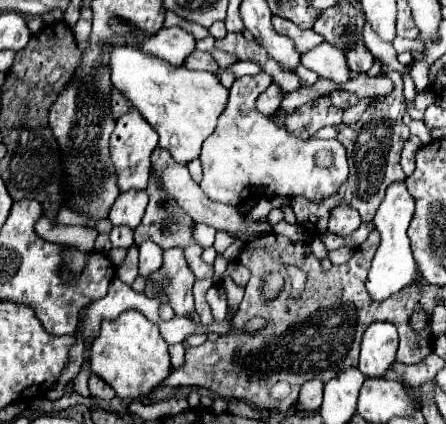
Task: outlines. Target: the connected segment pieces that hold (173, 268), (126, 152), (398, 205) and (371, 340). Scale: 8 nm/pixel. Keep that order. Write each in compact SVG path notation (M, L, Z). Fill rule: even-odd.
M170 248L164 252L164 264L160 270L152 274L154 280L164 282L164 292L174 308L176 316L188 318L194 312L194 296L192 296L192 284L194 274L186 264L186 258L180 248Z
M130 110L128 114L124 114L122 118L118 118L116 128L110 136L110 160L116 168L116 184L122 192L128 192L132 188L140 188L146 190L148 186L148 172L150 172L150 154L158 144L158 134L152 130L152 126L148 122L144 122L144 118L136 112Z
M392 182L386 188L386 198L374 216L374 226L382 234L380 248L372 260L372 268L370 268L368 280L366 280L366 290L374 300L387 299L399 292L402 286L412 284L420 276L418 266L416 266L414 256L412 256L412 250L410 250L410 238L406 234L408 224L412 220L412 214L414 214L414 198L408 192L406 184L404 182Z
M378 322L378 326L368 326L362 338L360 350L360 372L364 376L382 376L384 370L394 362L398 348L398 332L390 322Z

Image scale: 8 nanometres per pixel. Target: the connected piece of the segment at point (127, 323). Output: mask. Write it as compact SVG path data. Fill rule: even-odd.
M126 310L112 322L104 322L96 344L90 350L92 372L108 382L116 396L126 400L136 400L140 396L148 396L156 386L160 386L172 372L168 344L160 336L156 324L152 324L138 310Z

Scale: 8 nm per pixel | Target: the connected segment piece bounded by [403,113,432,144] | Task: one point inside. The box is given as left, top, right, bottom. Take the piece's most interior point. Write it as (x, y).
(417, 127)

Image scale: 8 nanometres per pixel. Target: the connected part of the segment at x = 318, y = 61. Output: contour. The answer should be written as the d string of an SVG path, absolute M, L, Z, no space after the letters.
M328 42L302 54L302 64L306 68L314 70L318 76L330 78L336 84L346 84L352 78L352 72L348 68L344 52Z

